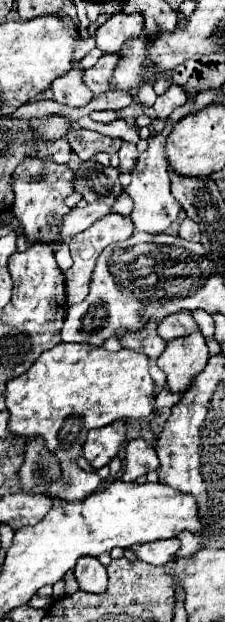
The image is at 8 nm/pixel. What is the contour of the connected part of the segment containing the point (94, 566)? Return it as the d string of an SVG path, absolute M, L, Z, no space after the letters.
M81 557L75 565L75 577L81 591L103 593L107 589L107 571L97 557Z

